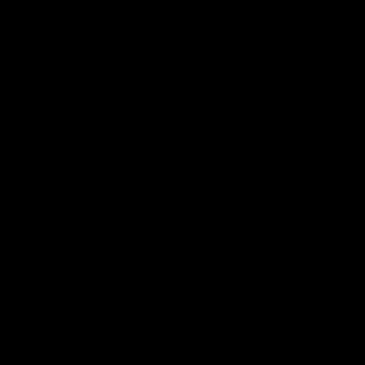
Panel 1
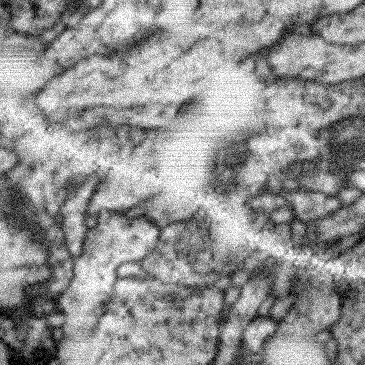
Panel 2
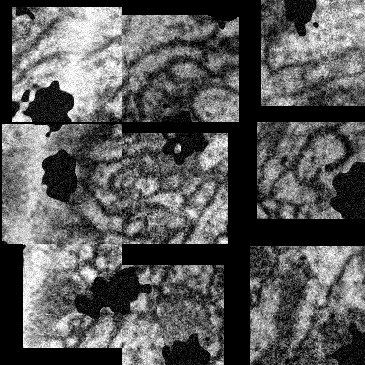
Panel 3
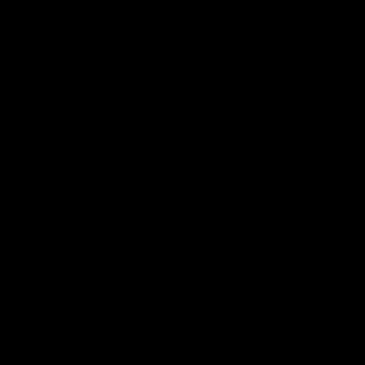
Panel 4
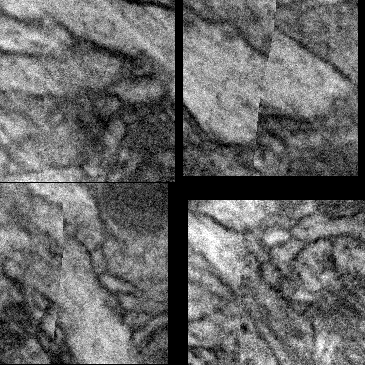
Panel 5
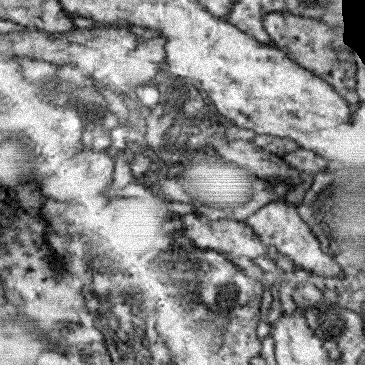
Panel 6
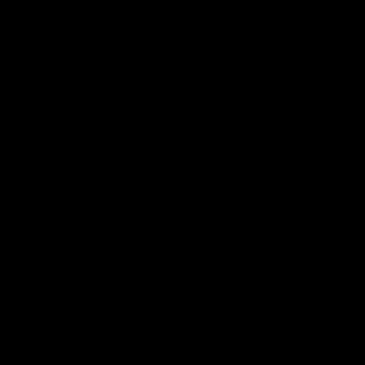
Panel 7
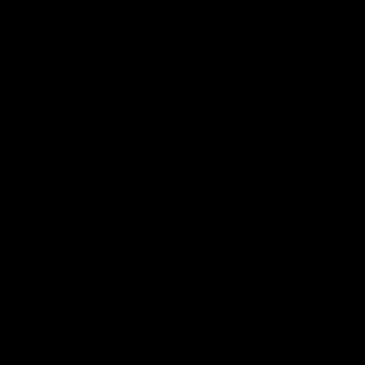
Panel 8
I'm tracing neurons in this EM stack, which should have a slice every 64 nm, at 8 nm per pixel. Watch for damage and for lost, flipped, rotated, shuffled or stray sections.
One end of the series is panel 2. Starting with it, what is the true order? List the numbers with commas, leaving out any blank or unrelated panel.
2, 5, 6, 3

